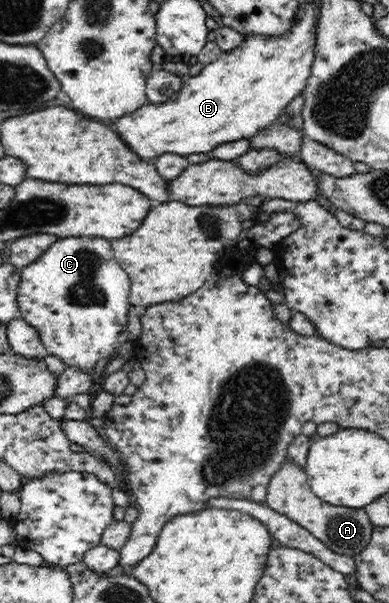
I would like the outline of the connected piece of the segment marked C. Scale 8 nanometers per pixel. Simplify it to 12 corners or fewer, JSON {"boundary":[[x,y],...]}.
{"boundary":[[98,237],[20,269],[18,316],[91,373],[128,341],[131,280]]}

